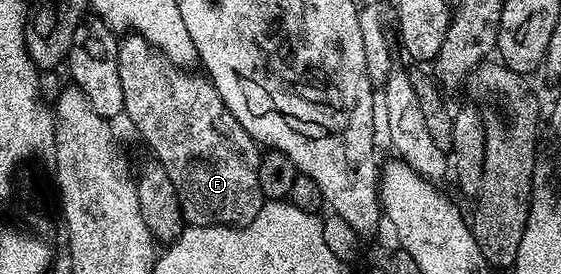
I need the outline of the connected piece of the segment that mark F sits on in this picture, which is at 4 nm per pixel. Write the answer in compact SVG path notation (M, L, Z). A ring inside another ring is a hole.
M126 34L118 42L120 87L124 90L124 116L134 123L142 140L151 148L153 159L159 160L176 186L183 221L195 228L219 224L221 228L240 228L250 224L260 214L264 203L260 190L259 171L263 153L257 140L251 138L244 126L220 98L213 83L205 75L193 76L193 71L171 64L160 52L154 51L142 36Z

